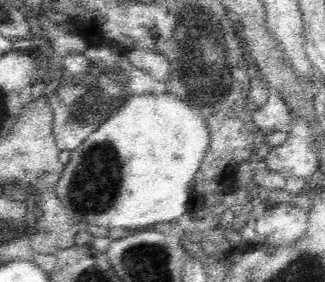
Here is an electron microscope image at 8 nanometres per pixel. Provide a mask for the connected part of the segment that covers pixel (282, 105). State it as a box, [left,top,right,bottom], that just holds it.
[252,90,292,137]

